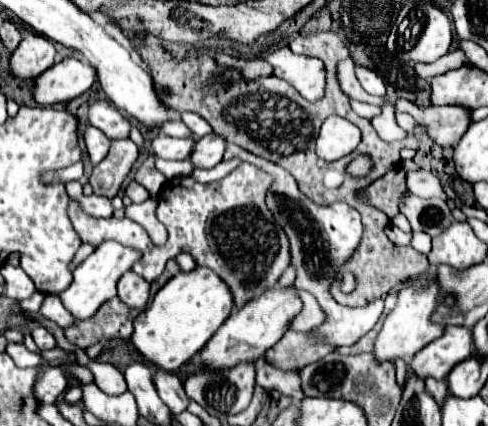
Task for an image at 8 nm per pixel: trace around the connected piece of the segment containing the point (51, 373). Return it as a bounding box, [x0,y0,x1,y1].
[35,366,69,404]

